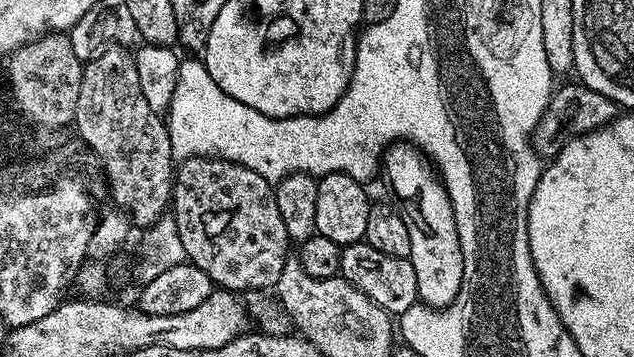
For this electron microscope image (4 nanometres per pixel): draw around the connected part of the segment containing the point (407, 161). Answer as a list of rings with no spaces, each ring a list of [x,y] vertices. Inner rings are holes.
[[[395,141],[385,147],[385,158],[386,178],[395,196],[402,201],[402,219],[404,224],[408,224],[408,240],[412,240],[409,259],[412,268],[416,268],[418,302],[431,308],[451,306],[460,292],[464,268],[460,236],[456,232],[456,216],[446,187],[436,177],[435,171],[422,163],[423,155],[413,144]]]

